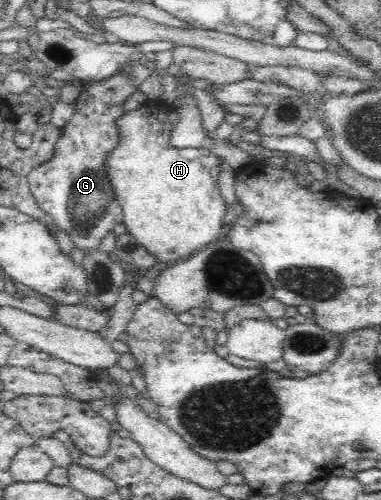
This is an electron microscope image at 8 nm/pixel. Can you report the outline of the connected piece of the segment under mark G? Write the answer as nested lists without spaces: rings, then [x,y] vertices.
[[[125,70],[103,81],[82,84],[81,88],[76,100],[78,112],[59,136],[52,160],[36,167],[27,181],[36,202],[72,237],[75,246],[84,250],[99,246],[102,238],[123,219],[104,162],[108,152],[118,144],[116,120],[125,114],[122,104],[134,89]]]

